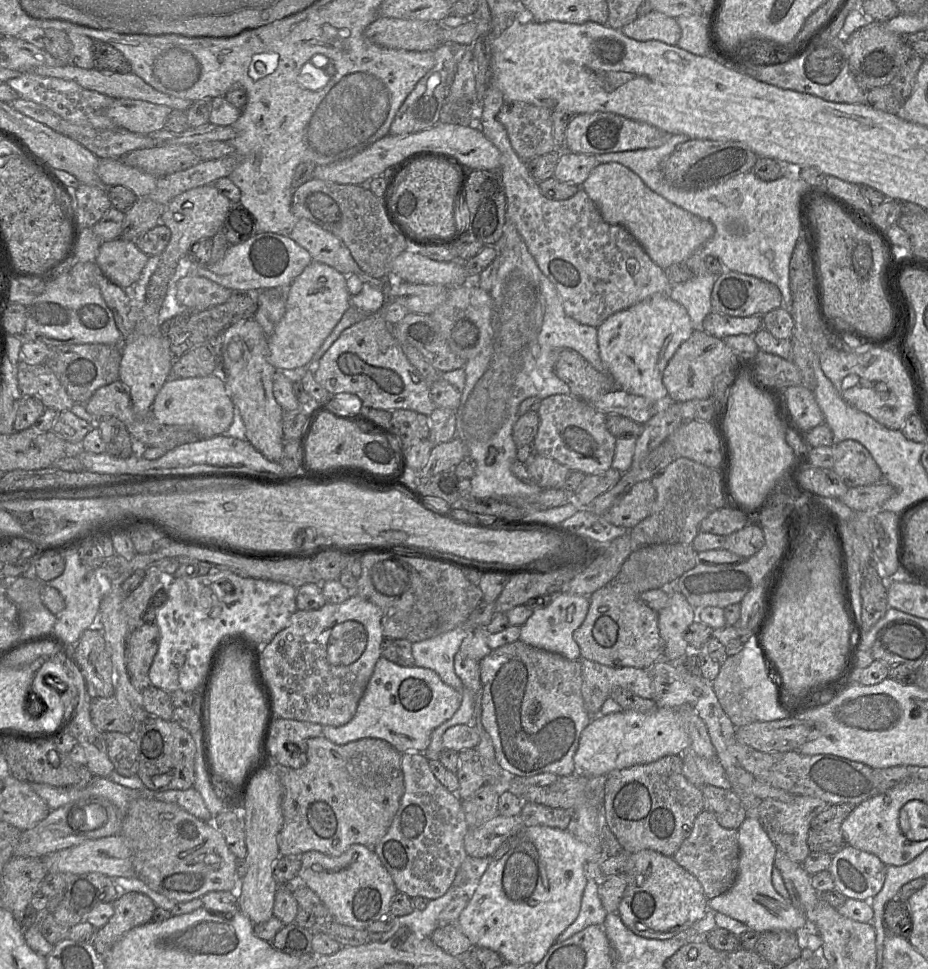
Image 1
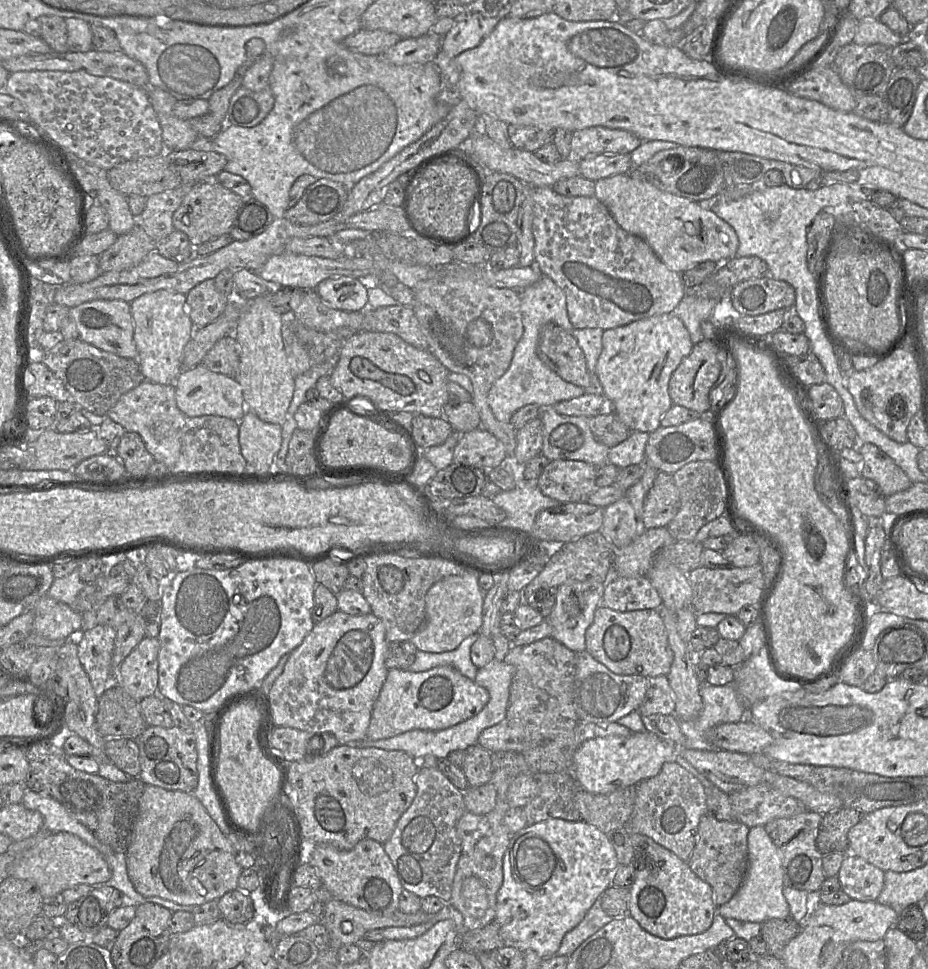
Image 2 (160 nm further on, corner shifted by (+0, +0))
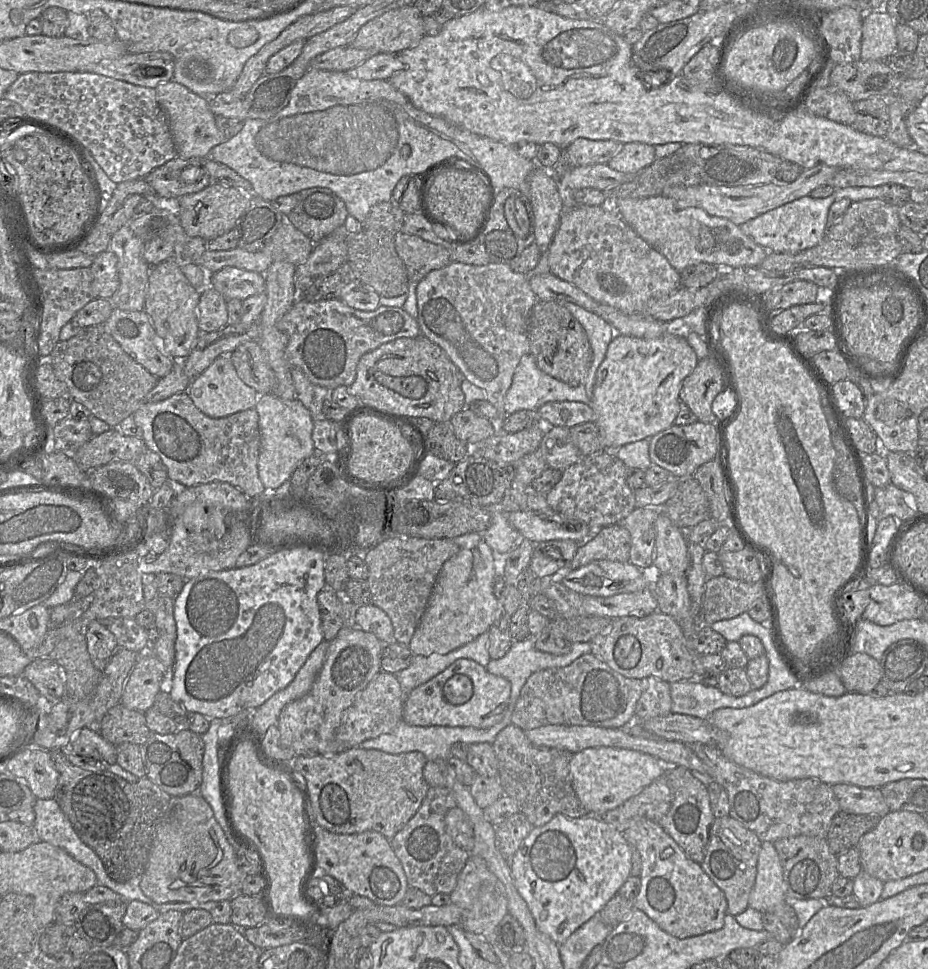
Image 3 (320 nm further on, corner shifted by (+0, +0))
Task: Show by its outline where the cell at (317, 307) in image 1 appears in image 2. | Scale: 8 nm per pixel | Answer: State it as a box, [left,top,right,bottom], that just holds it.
[316,276,368,311]

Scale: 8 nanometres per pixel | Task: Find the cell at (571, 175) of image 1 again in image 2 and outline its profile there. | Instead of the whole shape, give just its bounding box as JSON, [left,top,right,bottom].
[578,154,634,181]

